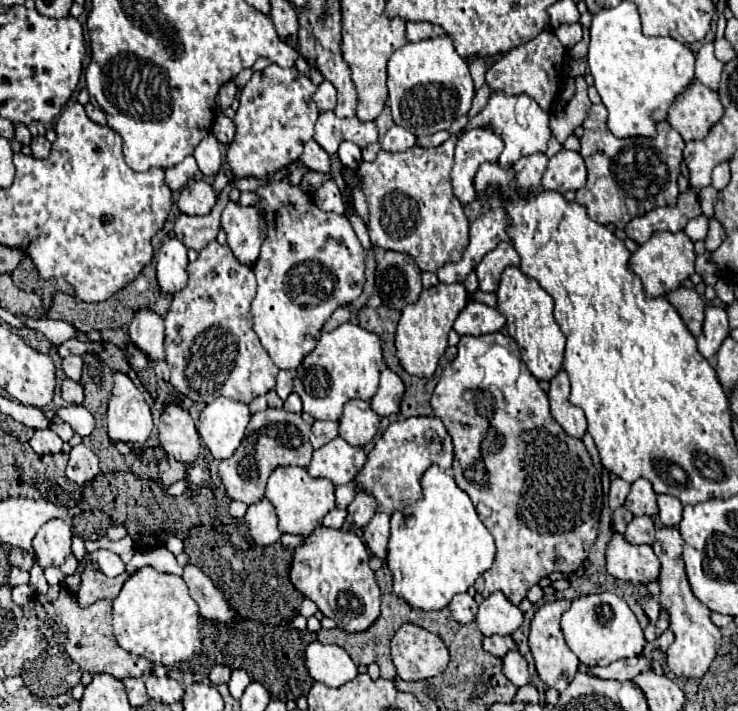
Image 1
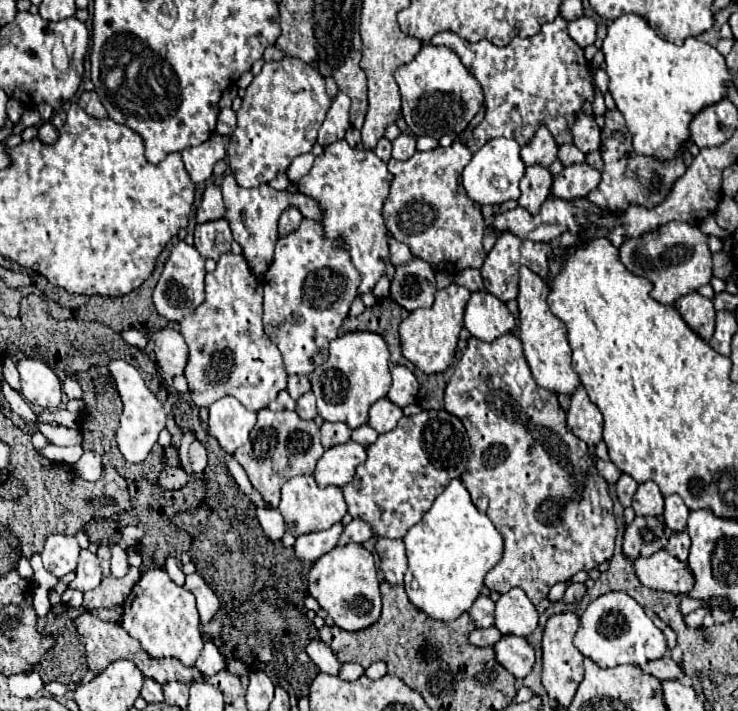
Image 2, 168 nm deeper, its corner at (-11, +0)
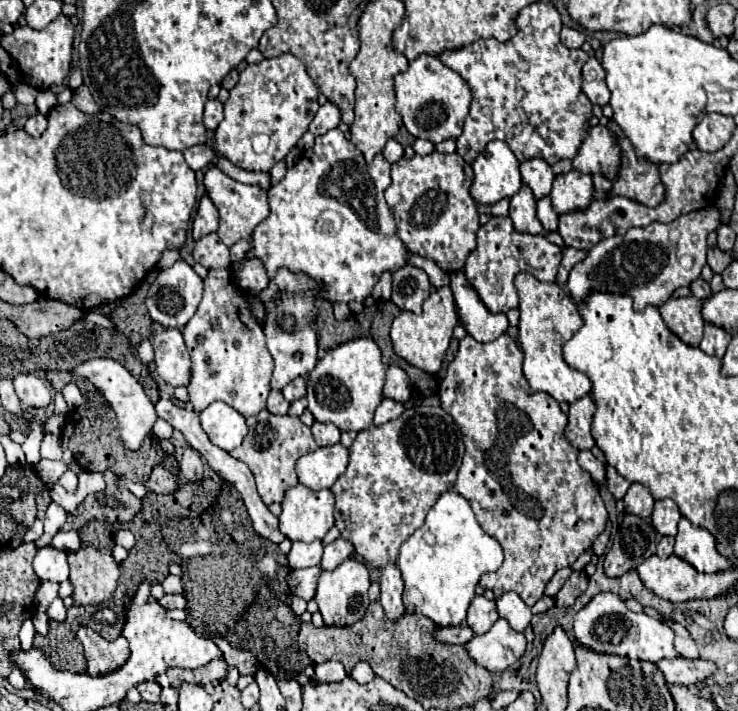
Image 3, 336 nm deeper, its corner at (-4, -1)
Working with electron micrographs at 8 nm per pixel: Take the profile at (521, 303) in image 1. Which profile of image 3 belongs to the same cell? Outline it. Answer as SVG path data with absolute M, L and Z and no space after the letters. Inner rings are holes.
M516 274L514 284L520 296L518 342L524 352L524 376L530 392L546 392L558 402L574 402L586 396L592 388L590 380L582 372L572 370L562 358L562 344L580 328L580 314L576 314L574 302L558 284L544 284L532 274Z

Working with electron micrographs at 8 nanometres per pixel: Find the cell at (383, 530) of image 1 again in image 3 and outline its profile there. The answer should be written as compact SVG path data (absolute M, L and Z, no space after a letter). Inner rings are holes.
M388 562L380 568L380 602L384 606L384 612L388 618L396 620L404 614L402 604L402 574L394 562Z

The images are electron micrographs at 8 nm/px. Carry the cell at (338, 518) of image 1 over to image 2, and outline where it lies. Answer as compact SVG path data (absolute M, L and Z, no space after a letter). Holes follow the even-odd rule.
M335 523L331 529L317 531L317 533L307 533L307 535L297 537L297 541L295 541L295 557L299 561L315 563L323 553L329 553L337 545L341 531L343 531L343 525Z

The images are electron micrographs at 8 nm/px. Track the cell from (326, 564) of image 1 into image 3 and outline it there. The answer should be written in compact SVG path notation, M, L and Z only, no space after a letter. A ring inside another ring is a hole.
M350 556L338 568L322 570L320 578L318 578L318 588L316 588L314 600L324 618L324 624L326 626L352 626L354 622L362 620L370 606L368 588L370 588L368 566L358 558Z

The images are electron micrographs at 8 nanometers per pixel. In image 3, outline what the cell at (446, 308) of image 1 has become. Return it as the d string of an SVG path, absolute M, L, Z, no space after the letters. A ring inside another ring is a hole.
M442 286L438 290L434 290L426 302L424 302L424 312L420 316L412 314L412 312L402 312L400 316L394 318L392 322L392 330L390 330L390 338L394 344L394 352L404 358L406 362L410 362L412 366L428 372L428 374L436 374L442 366L444 354L450 346L450 338L452 338L452 330L458 324L458 312L456 312L456 304L454 304L454 294L450 286Z

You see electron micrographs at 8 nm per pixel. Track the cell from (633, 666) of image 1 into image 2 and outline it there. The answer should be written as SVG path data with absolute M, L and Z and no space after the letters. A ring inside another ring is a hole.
M663 657L663 659L655 659L649 661L643 671L655 675L657 679L665 681L665 679L681 679L683 677L683 669L679 663L675 663L671 657Z

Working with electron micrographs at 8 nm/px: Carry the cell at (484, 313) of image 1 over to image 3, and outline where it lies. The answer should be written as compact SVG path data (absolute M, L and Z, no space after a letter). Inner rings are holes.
M464 272L450 274L450 288L454 292L458 316L466 332L478 342L492 342L508 328L506 314L492 314L484 302L480 302L476 290L472 290Z

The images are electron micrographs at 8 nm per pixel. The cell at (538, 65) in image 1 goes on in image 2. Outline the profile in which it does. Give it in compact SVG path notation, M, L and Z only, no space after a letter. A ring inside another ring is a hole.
M557 15L555 21L545 23L533 39L515 37L515 41L511 41L507 47L497 47L487 39L469 43L451 31L437 33L431 39L431 45L445 45L451 51L455 51L459 55L459 59L463 61L463 65L469 69L469 73L479 81L479 85L485 93L485 117L473 129L473 139L467 145L473 153L495 137L511 137L519 145L527 145L527 141L531 141L531 137L535 135L535 129L539 129L539 125L547 125L547 129L555 137L557 145L573 143L571 125L575 123L575 117L583 111L583 103L593 101L593 83L591 83L591 75L589 75L591 65L589 65L589 61L585 65L583 49L579 45L575 45L575 41L571 41L571 37L567 33L565 17Z

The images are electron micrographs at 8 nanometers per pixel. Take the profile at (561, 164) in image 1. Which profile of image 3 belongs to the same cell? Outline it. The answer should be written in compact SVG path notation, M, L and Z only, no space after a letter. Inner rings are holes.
M570 170L568 174L556 176L552 184L552 208L558 214L564 214L568 210L584 210L588 202L592 202L594 186L592 186L592 176L582 174L578 170Z

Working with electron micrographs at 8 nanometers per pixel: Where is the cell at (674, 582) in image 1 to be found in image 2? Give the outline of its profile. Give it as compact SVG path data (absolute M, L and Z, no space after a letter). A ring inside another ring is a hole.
M683 531L683 533L673 533L669 537L669 543L665 547L665 551L681 561L687 561L687 555L689 555L689 547L691 547L691 539L689 535Z

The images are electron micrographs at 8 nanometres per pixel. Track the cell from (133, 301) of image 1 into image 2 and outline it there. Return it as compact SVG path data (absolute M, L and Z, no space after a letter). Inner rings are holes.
M173 239L173 241L163 249L163 253L161 253L159 259L157 259L155 271L151 273L151 277L149 277L139 289L135 289L135 291L131 291L131 293L127 293L127 295L123 295L123 297L99 297L99 295L89 297L89 301L87 301L81 309L75 311L75 317L81 319L81 321L101 321L101 323L113 327L115 331L125 331L125 329L151 331L151 329L163 329L163 327L167 327L167 321L165 321L163 317L159 317L157 311L153 309L151 293L153 293L153 289L155 289L155 285L157 285L157 281L159 281L159 275L161 275L161 271L163 271L163 265L165 265L169 253L171 253L171 247L173 247L177 241L179 241L179 239Z

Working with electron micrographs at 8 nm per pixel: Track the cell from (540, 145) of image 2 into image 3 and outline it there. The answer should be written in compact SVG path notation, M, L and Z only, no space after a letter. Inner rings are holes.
M540 158L524 160L520 164L520 174L522 174L524 184L530 186L530 190L536 194L536 198L550 194L552 182L554 182L554 172L544 160L540 160Z

